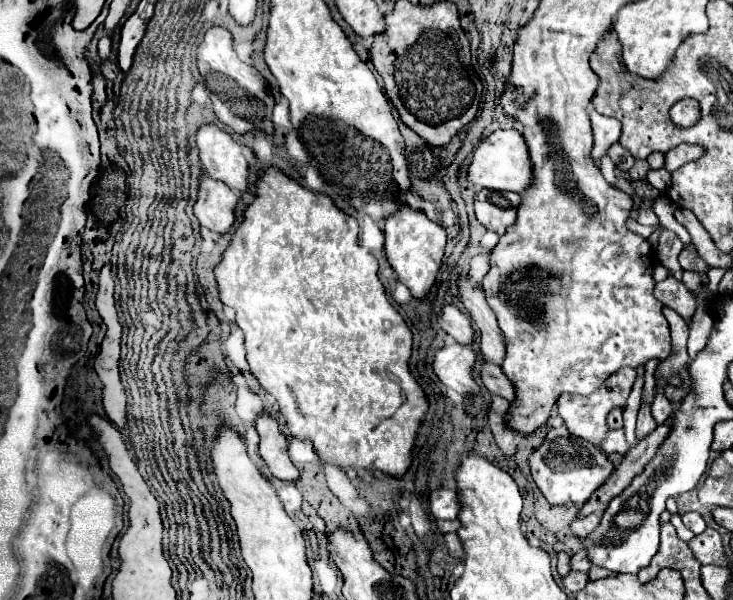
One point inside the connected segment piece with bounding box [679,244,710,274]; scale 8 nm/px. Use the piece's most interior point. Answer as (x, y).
(689, 259)

